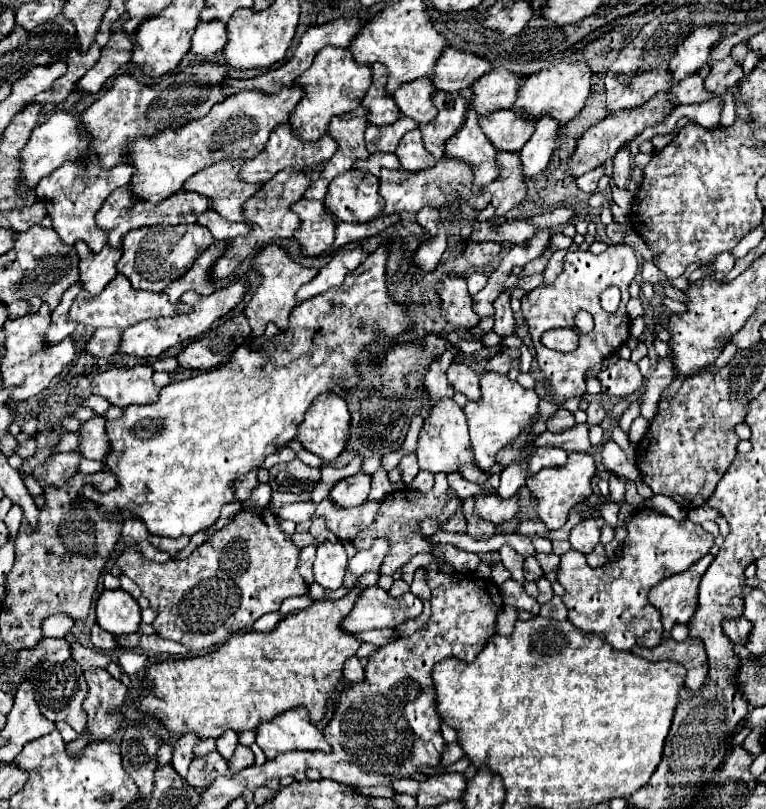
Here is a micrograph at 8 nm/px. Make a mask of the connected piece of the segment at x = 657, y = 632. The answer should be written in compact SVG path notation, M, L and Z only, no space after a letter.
M647 506L637 508L625 528L627 538L619 548L619 558L599 568L589 568L585 554L569 550L561 556L557 580L565 588L563 602L569 608L569 620L577 628L597 634L613 650L631 650L633 646L655 648L663 640L663 624L661 612L649 606L649 590L661 580L691 568L709 552L715 538L689 518L675 520Z

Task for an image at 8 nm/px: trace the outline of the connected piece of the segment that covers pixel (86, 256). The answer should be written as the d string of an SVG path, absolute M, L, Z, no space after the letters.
M83 240L75 242L75 250L81 258L79 262L79 274L81 282L87 292L99 294L117 274L117 262L123 256L123 250L115 250L111 246L105 246L101 252L91 252L89 246Z

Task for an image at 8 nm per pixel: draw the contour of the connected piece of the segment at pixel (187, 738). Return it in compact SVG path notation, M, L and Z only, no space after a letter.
M195 732L183 734L177 742L175 742L175 750L173 750L173 760L171 766L185 778L187 776L187 768L193 760L193 748L201 742L201 736Z

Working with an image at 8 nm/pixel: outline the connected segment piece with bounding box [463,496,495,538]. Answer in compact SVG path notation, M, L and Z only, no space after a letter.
M473 496L467 497L464 501L463 513L467 520L466 533L474 538L491 538L495 534L495 525L474 515Z

